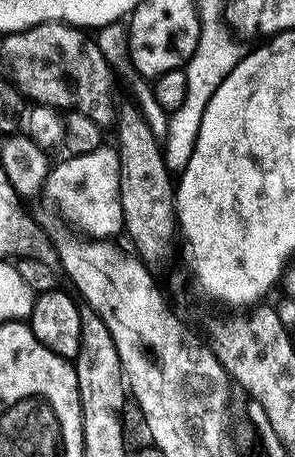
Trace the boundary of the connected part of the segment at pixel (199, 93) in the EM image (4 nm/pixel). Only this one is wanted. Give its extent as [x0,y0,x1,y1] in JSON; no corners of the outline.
[164,18,240,172]

